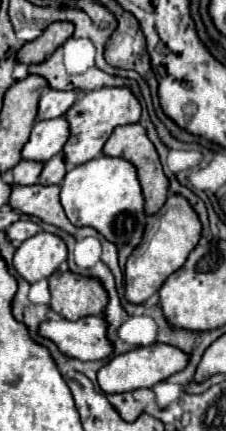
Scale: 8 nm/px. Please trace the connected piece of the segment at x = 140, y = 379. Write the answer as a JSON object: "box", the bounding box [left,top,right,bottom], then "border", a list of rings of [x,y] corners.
{"box":[97,343,187,393],"border":[[[155,343],[151,347],[137,347],[129,353],[111,357],[109,363],[97,373],[97,379],[103,393],[125,393],[125,391],[135,391],[141,387],[153,387],[155,383],[161,383],[167,377],[183,371],[183,367],[187,367],[187,355],[183,355],[179,347]]]}

